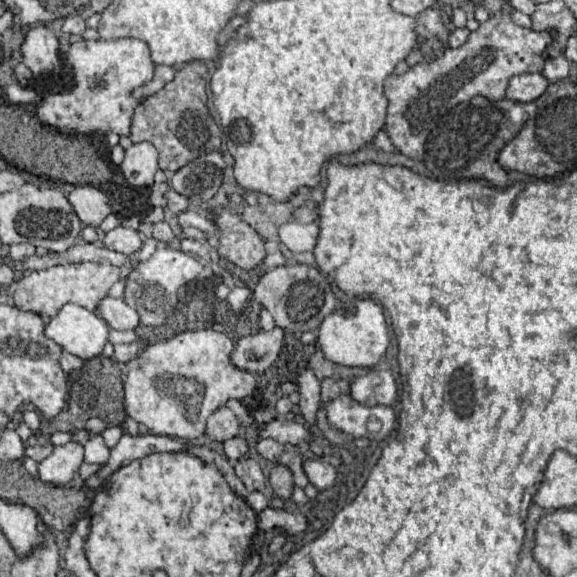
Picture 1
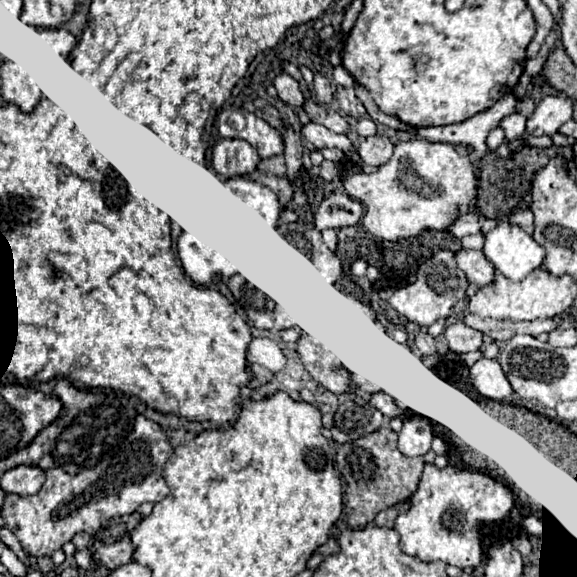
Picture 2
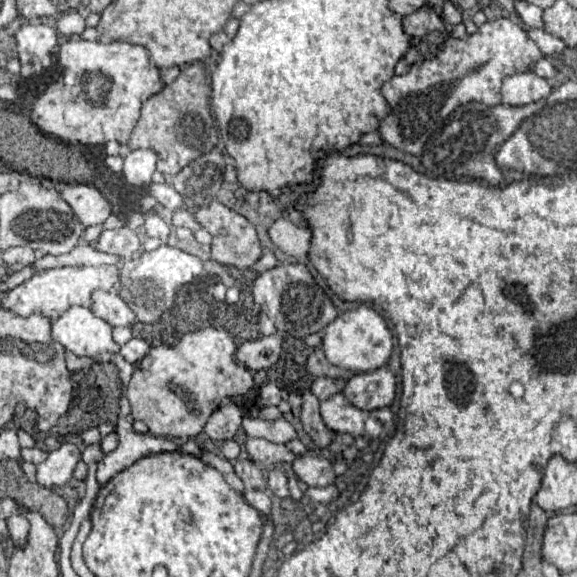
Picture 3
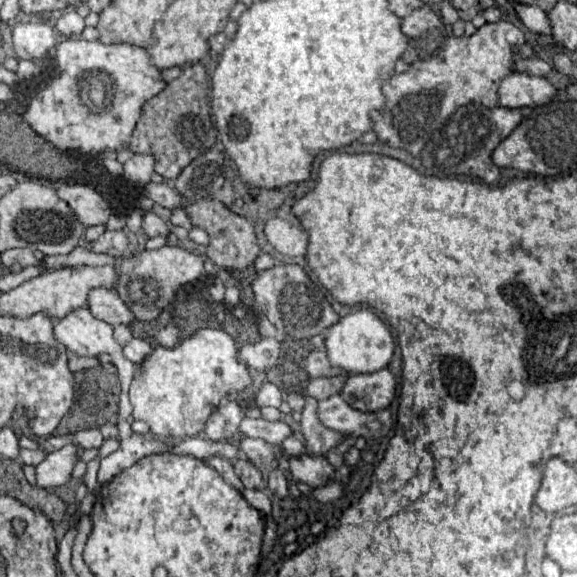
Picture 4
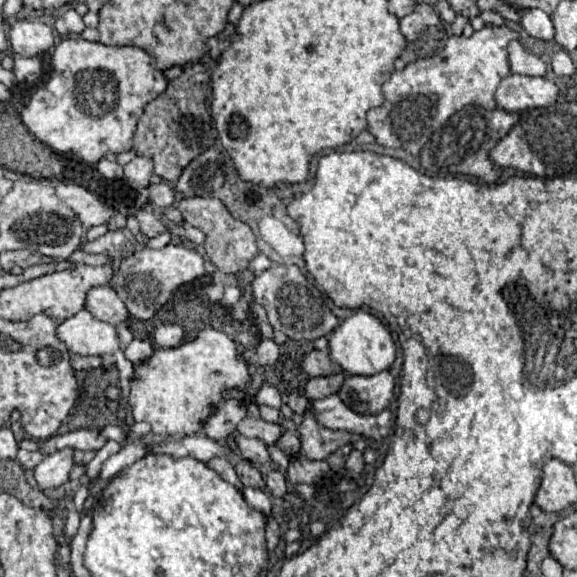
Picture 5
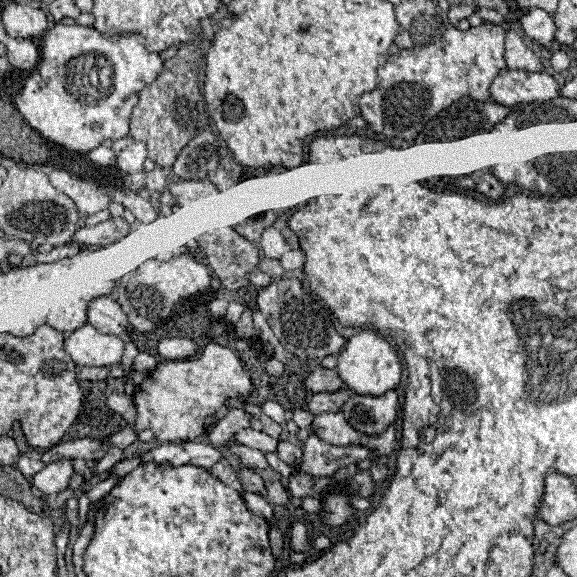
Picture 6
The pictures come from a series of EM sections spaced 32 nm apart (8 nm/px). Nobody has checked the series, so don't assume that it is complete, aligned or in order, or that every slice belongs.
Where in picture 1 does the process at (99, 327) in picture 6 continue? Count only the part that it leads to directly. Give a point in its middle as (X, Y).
(116, 312)

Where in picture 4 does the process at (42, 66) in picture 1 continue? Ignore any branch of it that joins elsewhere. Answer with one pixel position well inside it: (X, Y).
(31, 41)

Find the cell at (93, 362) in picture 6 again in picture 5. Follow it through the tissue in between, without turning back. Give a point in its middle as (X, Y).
(82, 335)

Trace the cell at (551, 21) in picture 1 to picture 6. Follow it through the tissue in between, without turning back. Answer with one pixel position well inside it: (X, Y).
(573, 11)

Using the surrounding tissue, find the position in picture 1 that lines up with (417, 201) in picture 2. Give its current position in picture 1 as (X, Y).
(180, 372)

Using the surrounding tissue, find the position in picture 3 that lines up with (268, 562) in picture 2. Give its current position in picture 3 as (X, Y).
(278, 21)

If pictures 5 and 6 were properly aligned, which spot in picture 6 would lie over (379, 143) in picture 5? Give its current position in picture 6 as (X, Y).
(374, 129)

